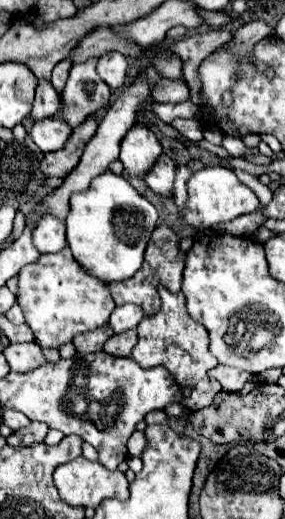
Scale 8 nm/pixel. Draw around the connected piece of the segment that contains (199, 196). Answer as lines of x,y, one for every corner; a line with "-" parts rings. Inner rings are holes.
221,165
203,167
203,169
195,171
191,175
191,179
187,181
187,191
189,191
189,203
187,203
187,211
181,213
181,219
185,225
199,229
199,231
207,231
215,223
231,221
239,215
253,213
261,207
257,195
235,177
233,169
227,169

